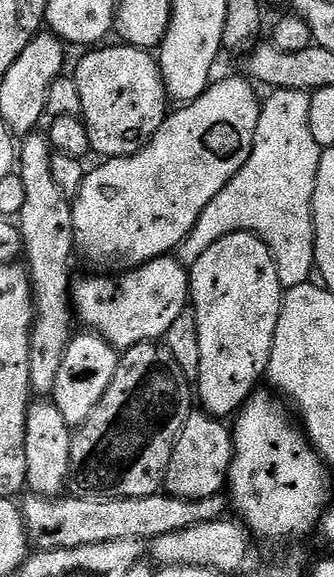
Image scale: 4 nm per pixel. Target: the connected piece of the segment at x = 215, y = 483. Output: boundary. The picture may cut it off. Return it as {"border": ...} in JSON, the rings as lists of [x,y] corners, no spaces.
{"border":[[[203,409],[188,414],[164,474],[163,490],[167,494],[183,499],[205,499],[225,490],[232,464],[232,433],[223,425],[219,418],[208,415]]]}

